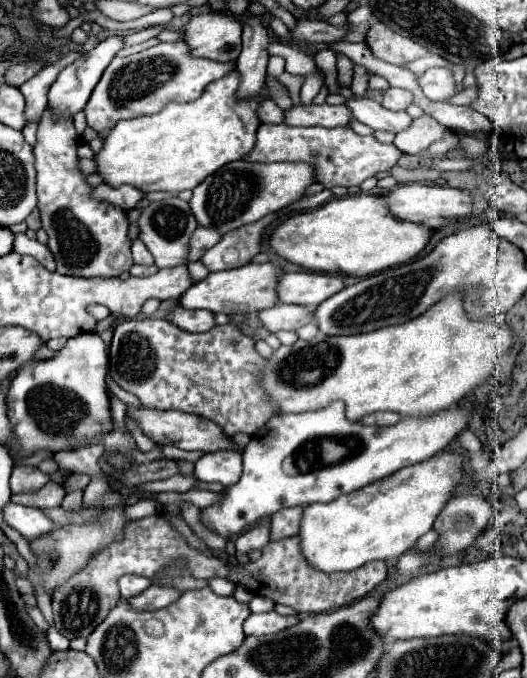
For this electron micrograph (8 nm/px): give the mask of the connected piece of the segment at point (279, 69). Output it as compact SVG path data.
M270 56L267 65L267 75L278 78L284 72L284 58L282 56Z

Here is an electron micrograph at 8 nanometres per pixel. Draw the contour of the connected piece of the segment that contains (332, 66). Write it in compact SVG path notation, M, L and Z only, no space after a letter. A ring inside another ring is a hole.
M320 50L314 56L320 70L326 74L326 88L330 94L338 94L338 82L336 82L336 54L332 50Z

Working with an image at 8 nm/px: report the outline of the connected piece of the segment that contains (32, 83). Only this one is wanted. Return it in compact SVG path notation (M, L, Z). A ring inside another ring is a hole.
M68 54L64 58L60 58L56 64L52 66L46 66L44 70L40 70L36 76L32 76L28 82L24 82L20 86L20 92L24 94L26 98L26 110L24 110L24 116L26 116L26 124L30 122L38 122L48 106L48 90L50 86L54 84L58 72L68 66L70 62L74 62L80 54Z

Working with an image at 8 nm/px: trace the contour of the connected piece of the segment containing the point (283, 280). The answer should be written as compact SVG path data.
M292 272L282 274L276 284L278 302L318 306L332 294L344 288L342 276L314 274L314 272Z

